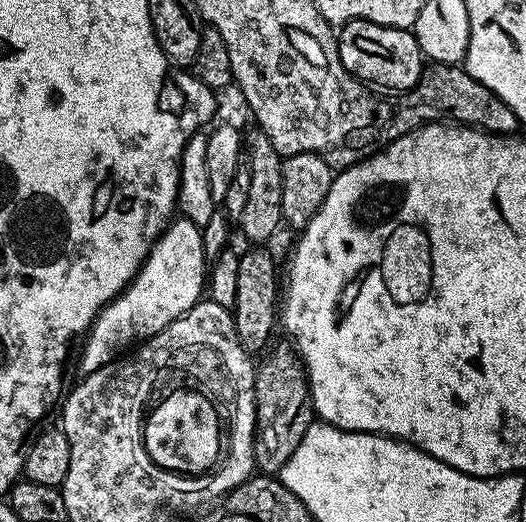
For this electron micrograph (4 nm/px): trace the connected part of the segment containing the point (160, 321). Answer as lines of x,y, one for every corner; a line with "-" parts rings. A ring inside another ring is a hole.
180,216
172,220
163,234
155,240
151,253
143,261
135,279
96,315
95,322
82,338
80,374
97,371
101,366
122,358
150,337
165,331
165,327
189,312
204,293
205,262
201,247
201,228
194,225
188,217

